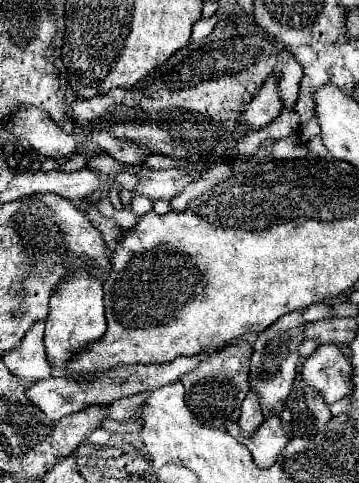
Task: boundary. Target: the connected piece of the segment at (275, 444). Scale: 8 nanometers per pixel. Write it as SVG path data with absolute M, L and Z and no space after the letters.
M269 415L263 425L243 443L253 455L253 461L259 467L271 467L281 455L283 447L289 443L289 435L285 433L279 415Z

